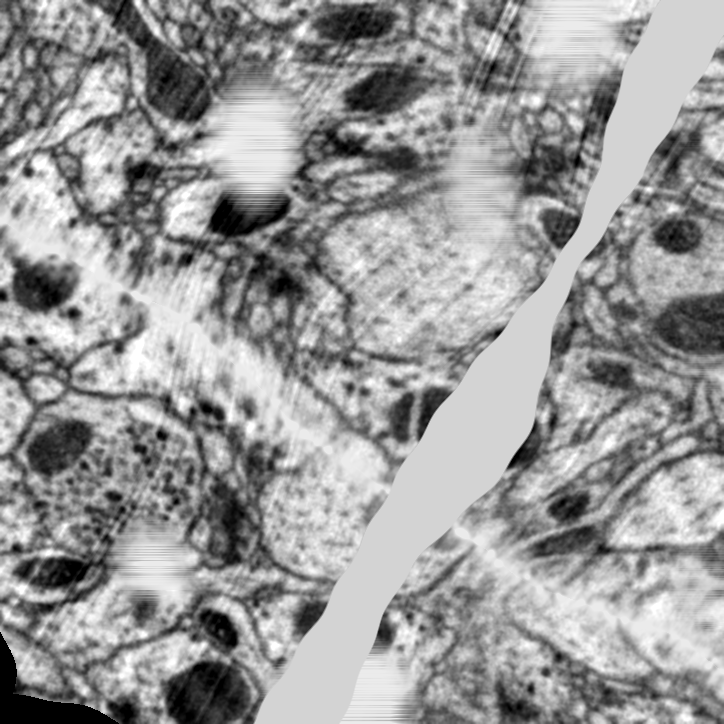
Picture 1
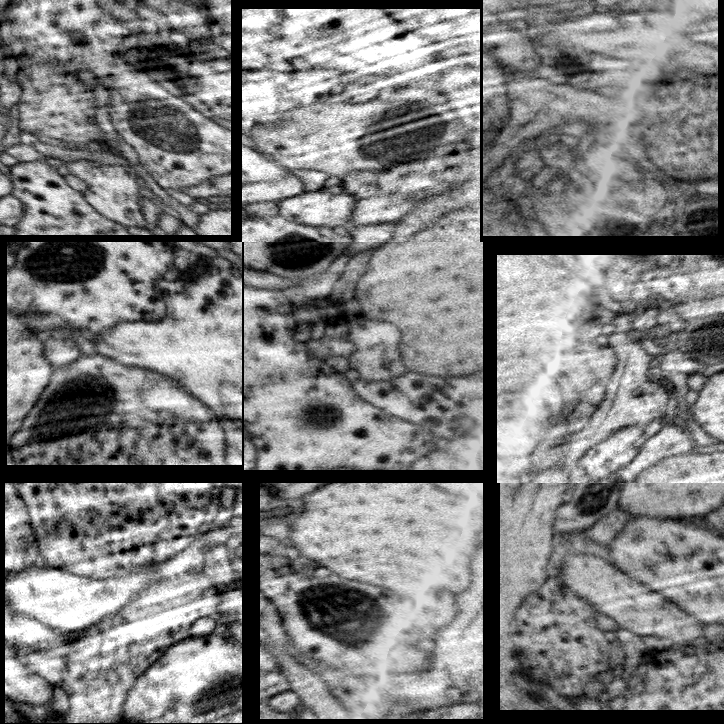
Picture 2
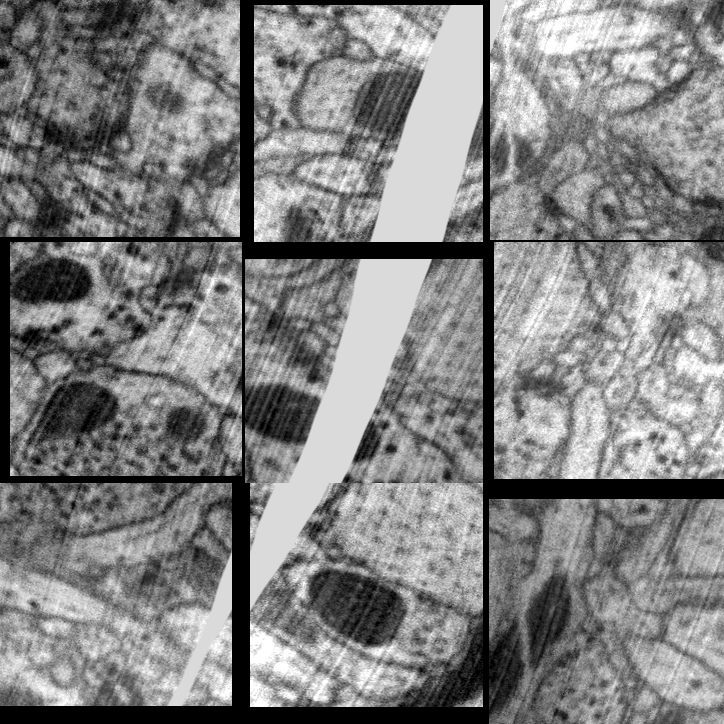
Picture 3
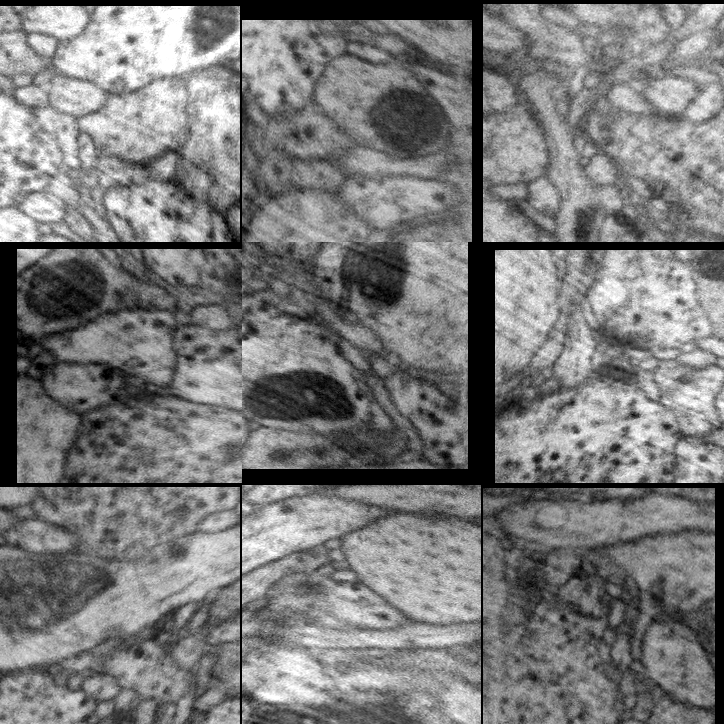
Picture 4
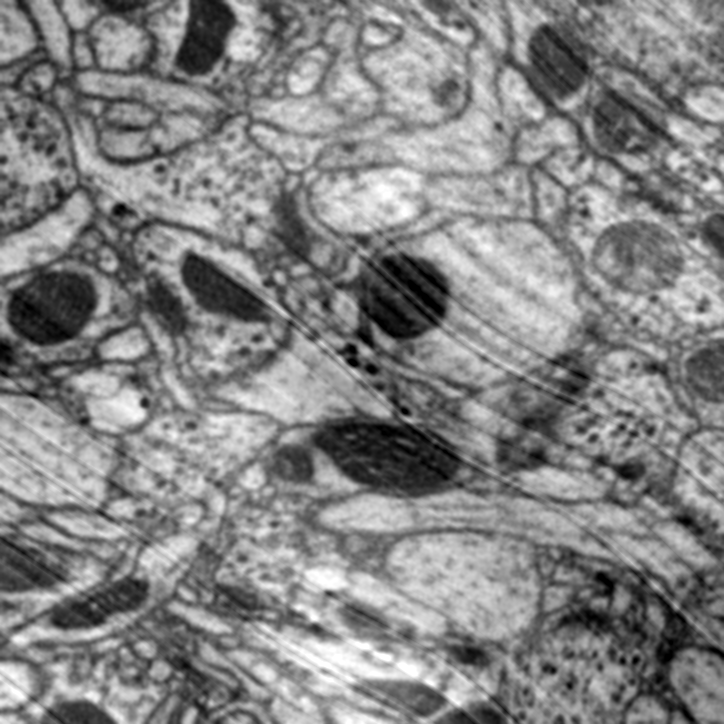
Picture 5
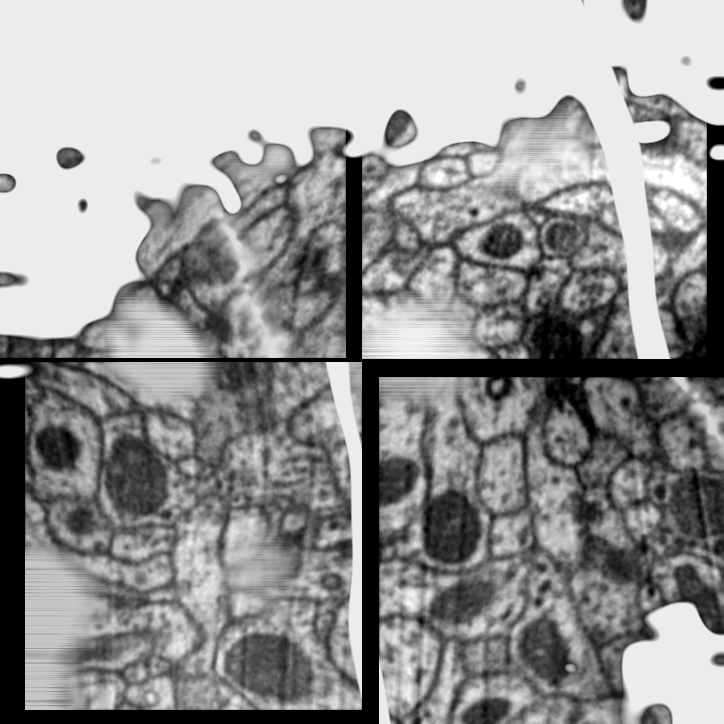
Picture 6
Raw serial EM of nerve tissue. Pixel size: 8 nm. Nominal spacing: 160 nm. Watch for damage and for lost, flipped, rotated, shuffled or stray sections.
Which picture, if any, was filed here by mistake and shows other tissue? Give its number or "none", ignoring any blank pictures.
6

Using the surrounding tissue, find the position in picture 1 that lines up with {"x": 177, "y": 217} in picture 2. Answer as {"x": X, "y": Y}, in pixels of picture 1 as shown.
{"x": 160, "y": 193}

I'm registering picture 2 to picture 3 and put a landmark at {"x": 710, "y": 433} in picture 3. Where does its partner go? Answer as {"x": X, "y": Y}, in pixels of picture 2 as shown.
{"x": 683, "y": 418}

